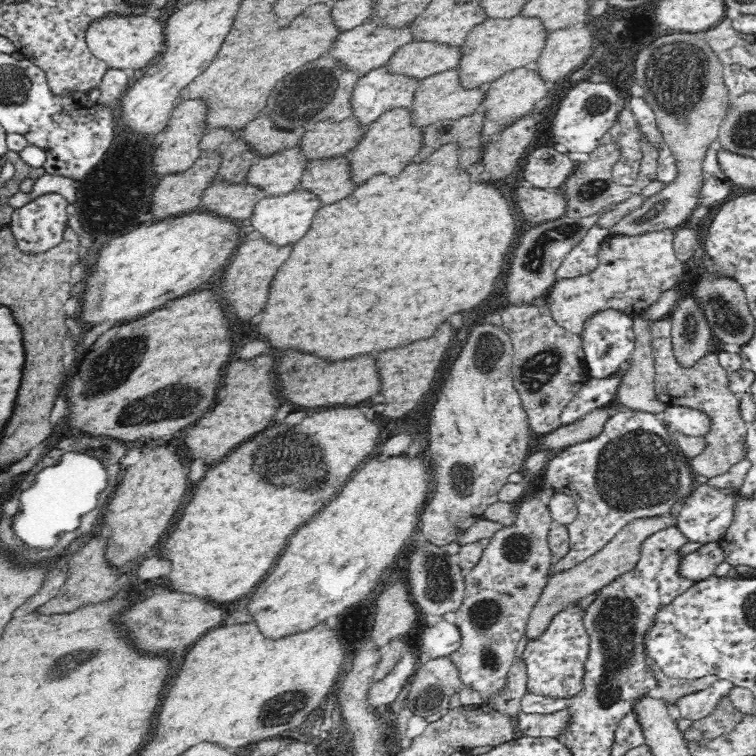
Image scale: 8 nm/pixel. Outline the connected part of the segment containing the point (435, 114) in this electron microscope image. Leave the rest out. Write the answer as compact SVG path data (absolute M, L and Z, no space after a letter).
M460 64L422 78L421 87L418 88L418 94L410 106L412 107L412 114L416 116L416 124L427 127L437 120L456 120L461 116L471 115L477 110L481 110L482 104L488 100L488 92L490 92L488 85L466 87L464 81L462 81L462 67L460 67Z

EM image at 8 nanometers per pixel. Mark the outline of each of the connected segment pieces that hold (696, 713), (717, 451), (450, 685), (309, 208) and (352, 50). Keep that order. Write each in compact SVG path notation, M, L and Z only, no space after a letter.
M716 680L707 690L686 696L678 702L681 716L695 722L706 718L718 708L722 700L726 699L734 688L735 685L728 680Z
M661 319L647 326L649 345L656 365L655 392L667 407L687 406L710 413L713 431L705 438L706 448L696 456L690 456L687 463L694 477L712 479L726 474L735 464L748 460L747 436L749 423L744 421L740 408L739 395L730 389L729 371L726 370L714 353L708 352L690 366L682 365L674 354L672 343L672 323Z
M450 655L432 658L419 666L416 675L410 682L410 692L405 700L405 708L412 710L412 700L418 700L420 694L430 690L432 686L446 690L448 702L460 688L466 686L461 680L458 666L452 661Z
M299 186L292 191L261 198L256 203L254 214L247 221L247 224L262 235L266 235L274 243L298 242L308 232L308 228L314 222L314 216L324 205L318 193Z
M376 15L373 19L368 18L362 24L343 31L342 35L338 36L337 44L334 44L329 53L342 59L348 67L360 71L360 76L362 76L369 70L388 65L397 50L416 40L415 37L416 29L414 29L413 21L405 25L394 25L382 19L380 15Z

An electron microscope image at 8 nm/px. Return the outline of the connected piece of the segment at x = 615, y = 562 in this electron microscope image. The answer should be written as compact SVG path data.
M671 511L654 516L640 517L631 520L620 532L617 532L603 547L584 560L566 568L553 568L545 591L531 612L526 628L526 642L528 645L540 641L544 632L554 620L554 616L562 613L566 608L576 605L582 598L594 594L599 588L614 580L619 574L629 571L639 559L641 542L650 536L650 533L662 530L674 524L674 514Z

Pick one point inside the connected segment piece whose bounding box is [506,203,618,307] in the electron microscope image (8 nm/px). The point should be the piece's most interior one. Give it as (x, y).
(542, 251)

